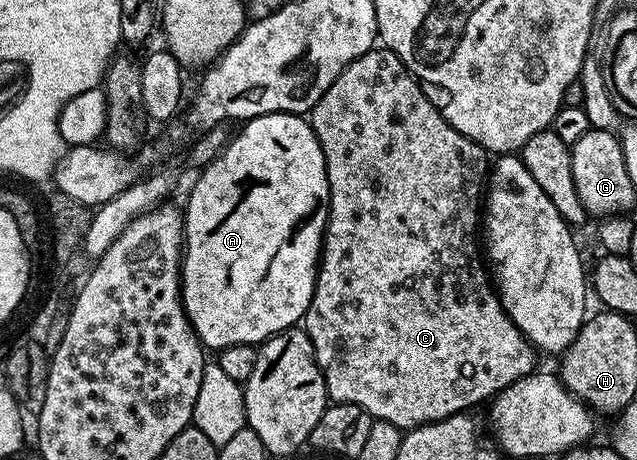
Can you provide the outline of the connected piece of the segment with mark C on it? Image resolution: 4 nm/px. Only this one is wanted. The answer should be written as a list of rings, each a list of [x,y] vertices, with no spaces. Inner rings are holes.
[[[387,48],[367,50],[362,56],[358,56],[358,60],[351,62],[344,73],[338,76],[338,80],[334,80],[334,84],[326,88],[322,100],[318,100],[318,104],[310,112],[310,121],[326,164],[328,227],[324,230],[324,244],[316,271],[316,290],[303,316],[302,328],[314,344],[314,356],[318,368],[324,374],[329,399],[333,403],[354,404],[374,420],[389,422],[402,432],[407,432],[418,426],[441,422],[443,418],[471,411],[471,406],[484,401],[487,403],[519,378],[533,373],[537,369],[537,351],[502,308],[500,296],[490,281],[490,274],[482,261],[482,250],[478,245],[482,191],[490,174],[490,158],[485,150],[474,140],[462,136],[462,132],[458,132],[442,117],[439,108],[424,95],[423,85],[404,66],[404,61]]]

